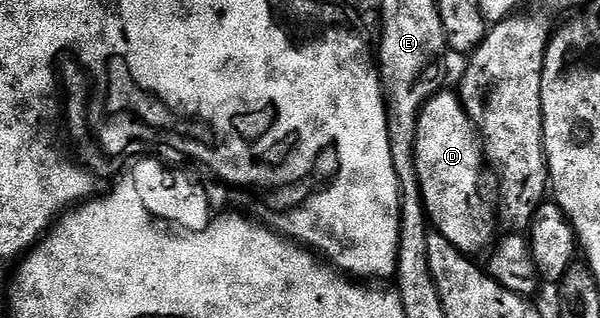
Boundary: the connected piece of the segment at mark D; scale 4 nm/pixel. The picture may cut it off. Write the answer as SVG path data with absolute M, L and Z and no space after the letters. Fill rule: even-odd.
M438 92L429 99L417 118L417 143L415 144L415 164L417 179L421 185L421 195L425 201L425 213L432 229L446 238L455 249L466 256L477 256L480 250L488 251L494 245L493 233L499 227L492 205L485 203L481 195L481 166L483 170L483 147L473 122L467 116L465 106L456 93Z

